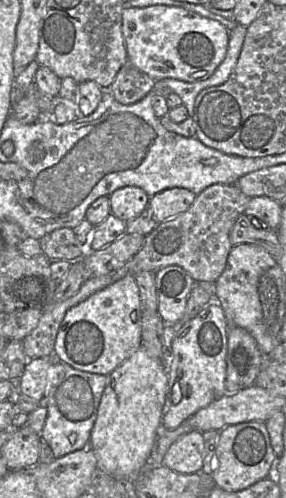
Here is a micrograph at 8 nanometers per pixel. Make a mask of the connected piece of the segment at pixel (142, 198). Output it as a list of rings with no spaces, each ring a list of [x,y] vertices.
[[[126,186],[114,191],[109,200],[111,214],[128,222],[147,208],[150,197],[139,187]]]

